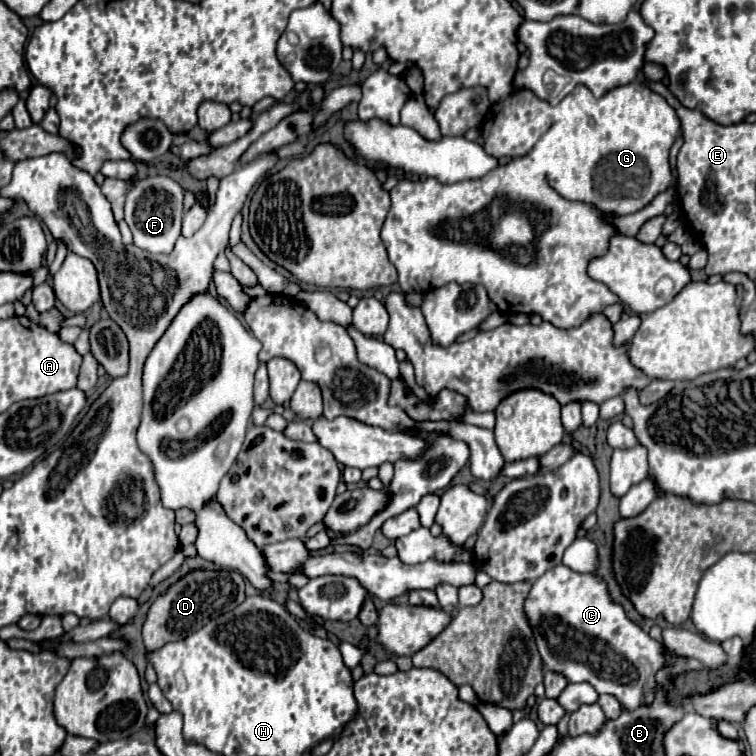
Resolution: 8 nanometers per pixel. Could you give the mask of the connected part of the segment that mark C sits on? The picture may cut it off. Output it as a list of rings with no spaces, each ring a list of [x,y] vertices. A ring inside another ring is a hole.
[[[555,565],[545,575],[541,575],[529,589],[523,611],[527,615],[529,627],[533,631],[543,671],[561,673],[569,683],[589,683],[597,693],[613,695],[623,709],[635,711],[641,705],[650,705],[660,692],[655,683],[659,669],[667,667],[667,657],[679,657],[663,643],[651,639],[639,625],[635,625],[623,611],[621,603],[613,601],[607,583],[597,573],[575,573],[565,565]]]

